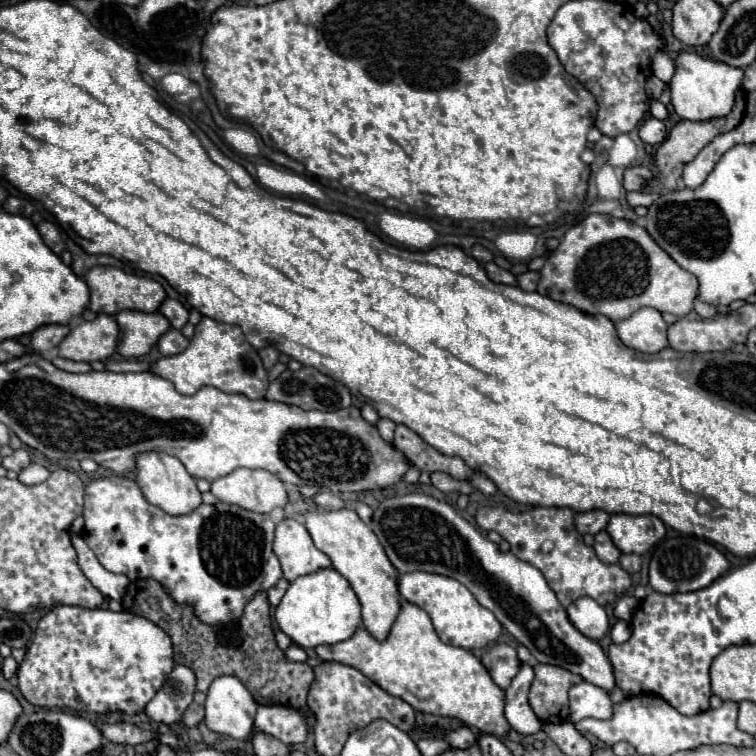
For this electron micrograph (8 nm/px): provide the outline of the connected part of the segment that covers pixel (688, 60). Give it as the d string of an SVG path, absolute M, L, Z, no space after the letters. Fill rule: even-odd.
M677 52L673 54L675 62L675 74L669 82L671 90L671 104L675 112L685 120L709 120L727 116L735 102L735 92L741 86L743 70L723 64L719 60L701 58L697 52Z

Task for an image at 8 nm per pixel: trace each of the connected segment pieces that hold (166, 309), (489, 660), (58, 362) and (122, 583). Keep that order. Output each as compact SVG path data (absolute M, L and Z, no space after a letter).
M165 298L163 304L159 306L159 312L171 322L171 326L175 330L181 330L183 324L187 322L187 318L189 318L187 308L179 300L173 300L173 298Z
M507 644L491 646L489 652L481 658L481 662L487 668L489 676L493 678L493 682L503 690L511 684L511 680L517 676L519 668L521 668L515 648L507 646Z
M55 356L51 362L53 362L53 364L55 364L59 370L65 370L65 372L86 373L91 370L89 363L73 362L73 360L63 360L63 358L59 358L59 356Z
M71 534L73 546L77 550L79 556L79 568L83 570L83 574L89 578L89 582L105 596L111 600L121 600L127 586L129 586L129 578L123 574L115 574L105 570L99 560L95 558L95 554L91 552L91 548L85 544L85 540L79 534Z

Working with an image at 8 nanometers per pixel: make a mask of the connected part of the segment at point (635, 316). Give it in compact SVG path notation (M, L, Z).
M639 308L627 320L615 324L619 340L633 350L655 354L669 346L667 324L655 308Z

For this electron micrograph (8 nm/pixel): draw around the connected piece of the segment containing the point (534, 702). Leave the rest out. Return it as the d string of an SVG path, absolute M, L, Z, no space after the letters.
M535 664L535 680L529 692L529 704L541 722L561 724L569 720L567 692L583 678L551 664Z

